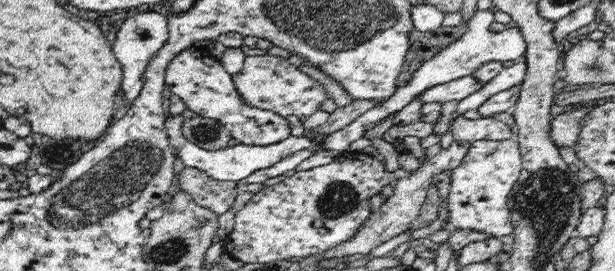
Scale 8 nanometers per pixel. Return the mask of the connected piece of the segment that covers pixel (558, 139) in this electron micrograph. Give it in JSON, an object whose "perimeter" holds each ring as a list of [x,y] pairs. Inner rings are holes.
{"perimeter":[[[582,105],[574,107],[571,111],[566,111],[551,120],[551,140],[554,145],[560,147],[575,147],[578,133],[580,133],[580,121],[590,113]]]}

